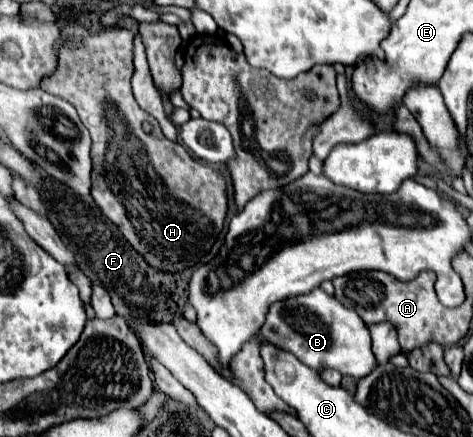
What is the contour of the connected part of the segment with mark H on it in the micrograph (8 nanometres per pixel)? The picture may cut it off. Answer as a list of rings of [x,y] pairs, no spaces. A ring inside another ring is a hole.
[[[76,22],[62,26],[64,38],[80,38],[82,46],[66,44],[58,52],[58,70],[52,78],[42,82],[42,90],[70,102],[92,136],[92,190],[96,204],[108,220],[112,220],[122,236],[150,262],[150,266],[164,272],[180,272],[194,266],[206,250],[210,252],[218,234],[224,228],[228,212],[228,186],[224,176],[212,166],[196,160],[178,142],[170,142],[164,134],[160,136],[158,122],[144,112],[132,96],[130,78],[134,74],[132,64],[132,38],[134,34],[126,28],[106,26],[90,30]],[[142,122],[152,124],[152,134],[142,130]]]

